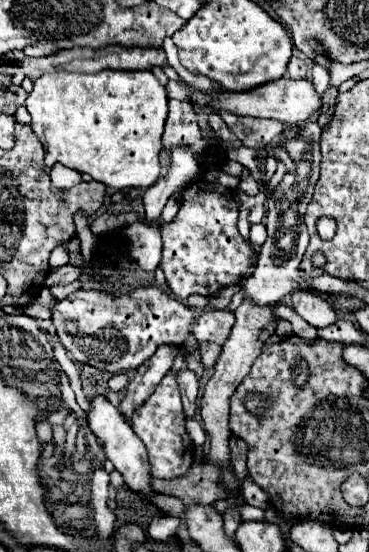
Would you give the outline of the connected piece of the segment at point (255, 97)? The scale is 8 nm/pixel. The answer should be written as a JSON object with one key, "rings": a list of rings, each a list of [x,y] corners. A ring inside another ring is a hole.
{"rings":[[[279,78],[269,84],[263,84],[259,88],[247,90],[247,92],[223,92],[219,100],[207,100],[207,96],[199,96],[199,92],[193,92],[193,102],[205,108],[227,108],[229,112],[239,112],[241,116],[253,116],[253,118],[273,118],[285,124],[297,124],[309,120],[319,108],[321,108],[321,96],[315,92],[315,86],[309,80],[287,80]]]}

